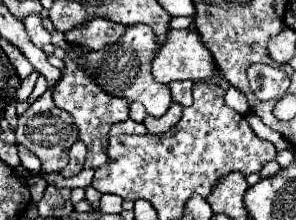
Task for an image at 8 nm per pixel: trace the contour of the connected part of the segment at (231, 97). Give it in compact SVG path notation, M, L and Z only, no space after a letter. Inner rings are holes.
M230 88L230 90L226 92L226 104L228 104L232 110L236 110L238 114L242 114L242 116L250 114L250 106L248 106L248 102L246 102L246 96L244 96L240 90L236 90L236 88Z

